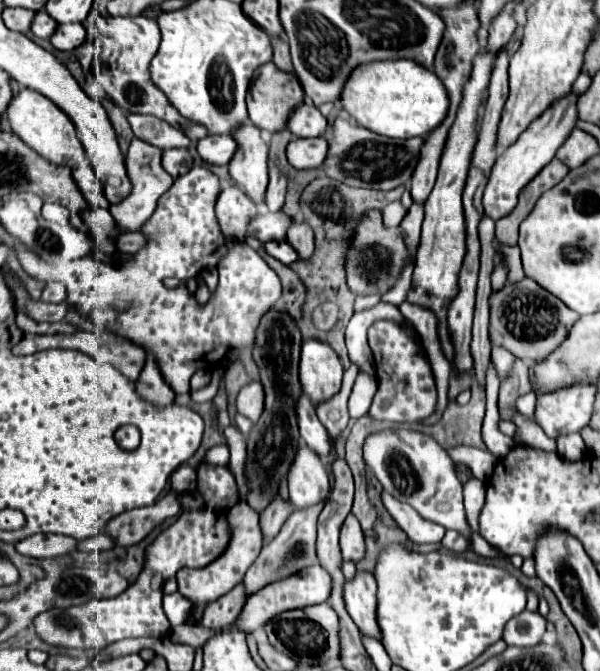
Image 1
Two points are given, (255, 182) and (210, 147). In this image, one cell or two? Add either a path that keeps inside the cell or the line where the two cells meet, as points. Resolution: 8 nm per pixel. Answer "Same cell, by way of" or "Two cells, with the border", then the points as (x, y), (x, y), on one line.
Two cells, with the border (228, 166), (230, 159), (232, 159), (237, 149), (237, 143), (234, 141), (234, 138), (230, 135)

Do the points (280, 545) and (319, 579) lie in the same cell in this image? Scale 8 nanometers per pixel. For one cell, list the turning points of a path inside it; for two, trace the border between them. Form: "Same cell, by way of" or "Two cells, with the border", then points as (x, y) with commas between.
Two cells, with the border (248, 597), (258, 591), (258, 589), (274, 581), (281, 581), (290, 577), (290, 575), (298, 574), (298, 571), (304, 570), (306, 567), (317, 562)

